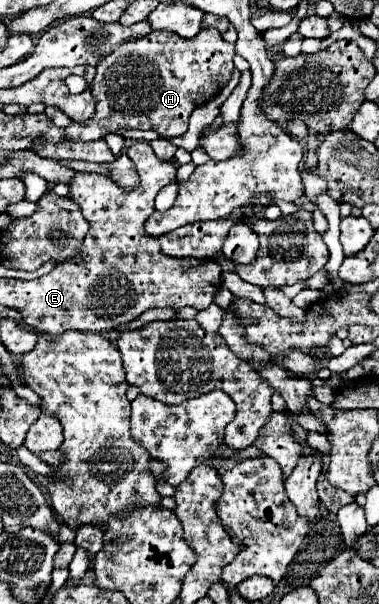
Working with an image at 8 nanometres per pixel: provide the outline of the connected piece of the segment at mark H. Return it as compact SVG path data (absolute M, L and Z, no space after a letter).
M215 28L201 30L189 40L169 30L155 30L141 40L129 40L121 44L111 56L101 60L101 64L97 66L97 76L91 84L91 94L97 102L95 114L85 124L71 124L67 128L67 136L69 140L101 140L107 134L129 128L155 130L163 138L181 136L187 130L187 120L191 112L197 106L213 100L229 82L233 70L233 56L235 44L225 42Z

